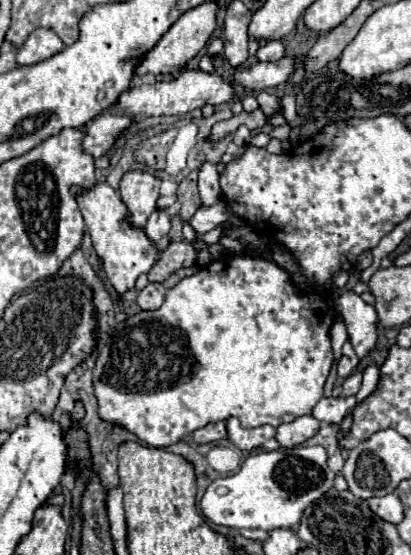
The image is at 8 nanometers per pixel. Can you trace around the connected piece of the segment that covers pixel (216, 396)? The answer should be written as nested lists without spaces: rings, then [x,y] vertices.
[[[232,255],[212,261],[208,267],[200,269],[196,275],[182,279],[178,285],[166,291],[166,301],[160,309],[154,311],[140,311],[138,315],[128,317],[124,323],[116,325],[108,345],[100,351],[94,367],[94,393],[98,399],[98,413],[104,421],[120,423],[134,435],[138,435],[144,443],[150,447],[170,447],[178,443],[182,437],[190,435],[192,431],[206,427],[214,421],[226,421],[230,417],[240,419],[242,427],[260,427],[260,425],[272,425],[278,427],[282,423],[290,423],[296,417],[310,415],[314,405],[322,397],[322,387],[328,379],[334,355],[330,345],[330,327],[334,325],[334,303],[330,297],[320,297],[320,303],[312,295],[302,295],[296,291],[292,283],[292,275],[282,269],[280,265],[264,259],[264,257],[252,257],[252,255]]]

